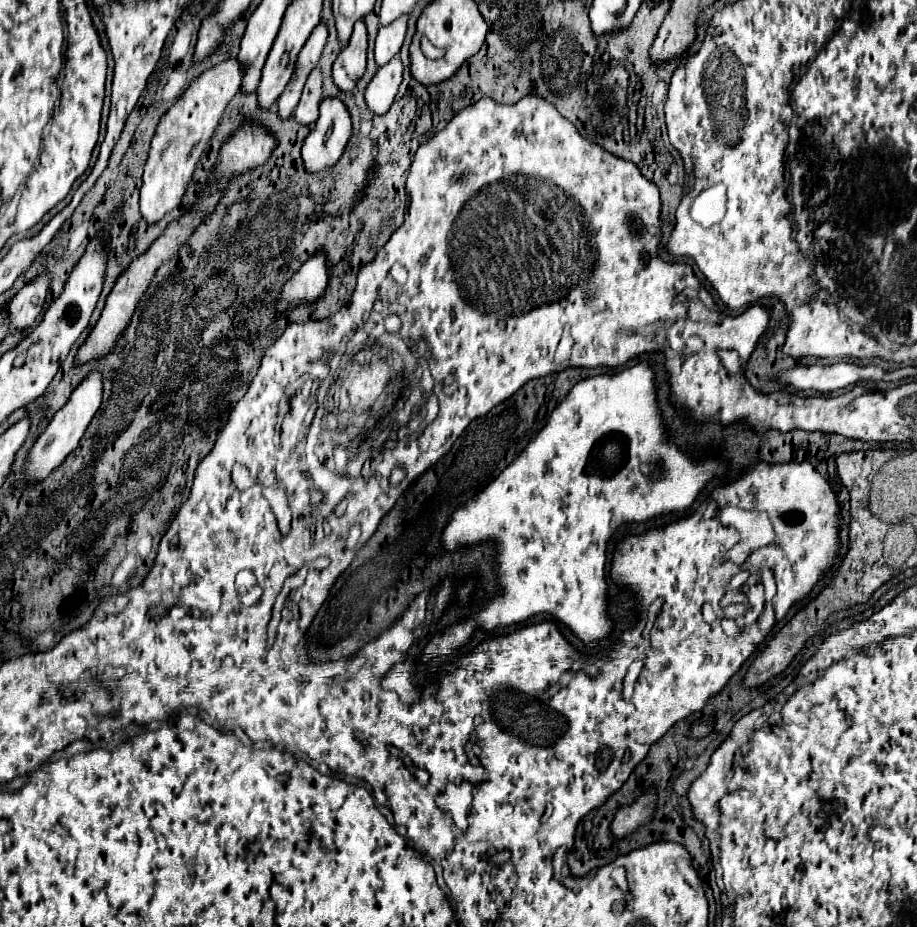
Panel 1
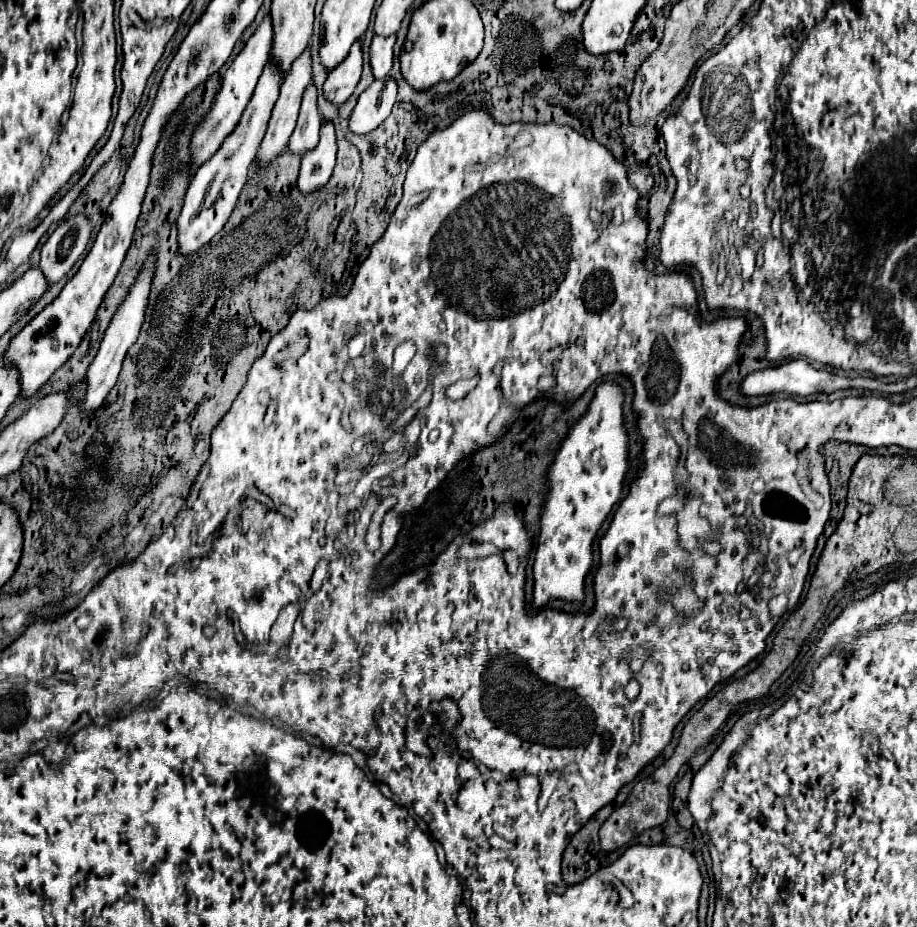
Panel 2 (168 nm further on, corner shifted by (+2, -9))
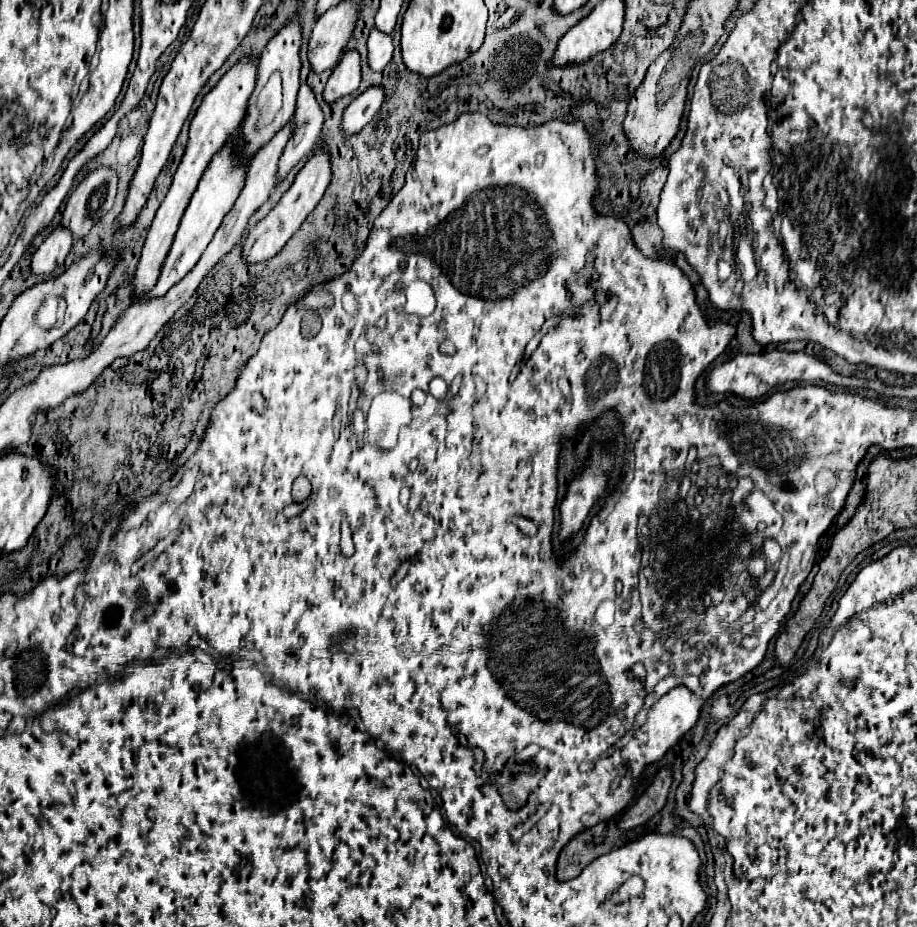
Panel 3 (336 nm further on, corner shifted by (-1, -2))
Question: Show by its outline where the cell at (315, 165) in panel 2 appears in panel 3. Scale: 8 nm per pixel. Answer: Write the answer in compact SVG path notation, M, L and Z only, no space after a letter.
M317 150L317 154L313 158L307 160L307 164L299 170L299 174L295 176L293 186L283 194L283 198L275 204L275 208L255 226L251 226L243 250L241 250L241 258L247 264L259 264L265 262L269 258L273 258L285 244L287 240L299 230L299 226L303 224L303 220L307 218L307 214L319 204L321 196L325 194L327 186L331 180L331 168L329 168L329 158L325 150Z

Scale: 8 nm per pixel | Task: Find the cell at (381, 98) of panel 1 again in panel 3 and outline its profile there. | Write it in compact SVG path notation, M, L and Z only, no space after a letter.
M367 88L343 112L341 130L345 134L357 134L375 116L375 112L381 108L383 98L385 98L383 88Z

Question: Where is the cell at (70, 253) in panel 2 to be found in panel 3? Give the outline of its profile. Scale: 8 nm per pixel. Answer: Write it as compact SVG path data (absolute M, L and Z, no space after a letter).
M95 168L83 182L73 190L63 210L61 224L73 230L73 238L85 236L93 224L97 224L113 206L117 194L117 172L115 168Z

